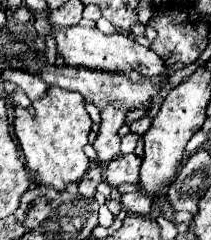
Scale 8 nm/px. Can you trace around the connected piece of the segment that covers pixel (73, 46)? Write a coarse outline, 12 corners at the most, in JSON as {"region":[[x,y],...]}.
{"region":[[54,27],[68,65],[128,73],[160,83],[162,59],[120,33]]}

